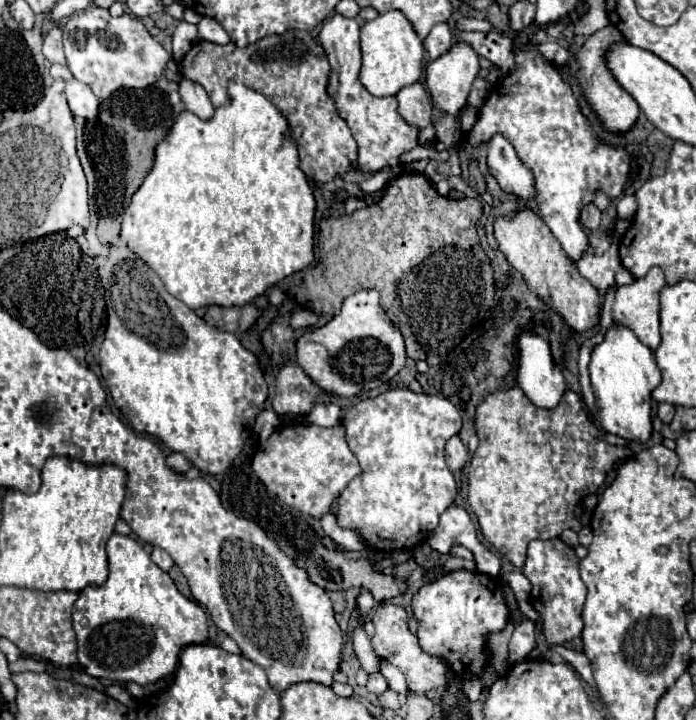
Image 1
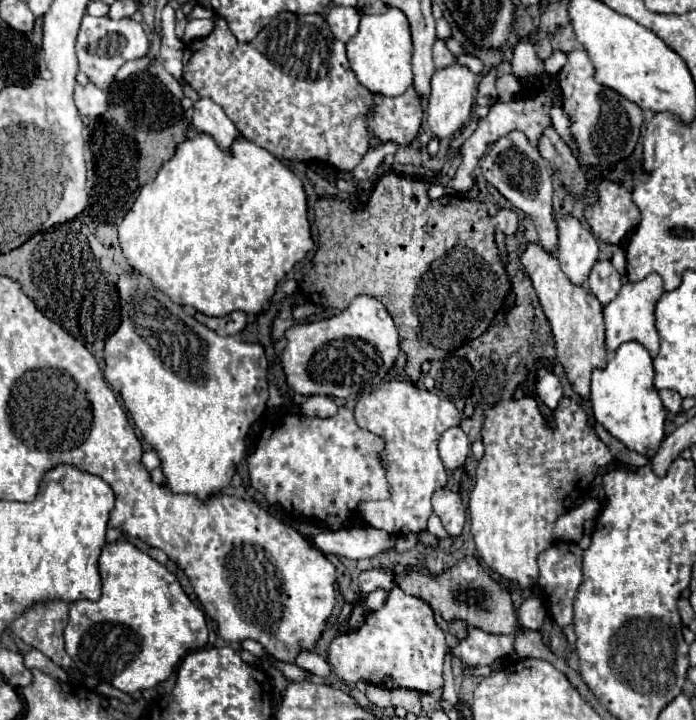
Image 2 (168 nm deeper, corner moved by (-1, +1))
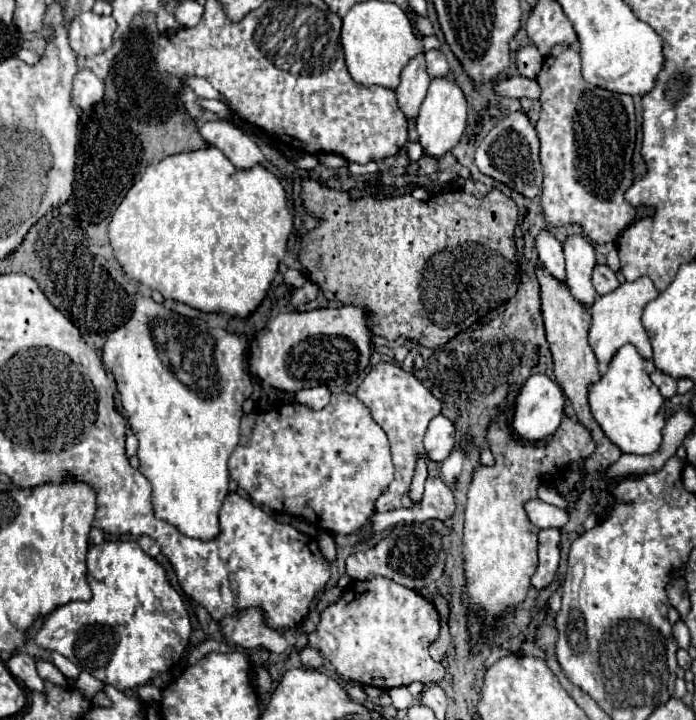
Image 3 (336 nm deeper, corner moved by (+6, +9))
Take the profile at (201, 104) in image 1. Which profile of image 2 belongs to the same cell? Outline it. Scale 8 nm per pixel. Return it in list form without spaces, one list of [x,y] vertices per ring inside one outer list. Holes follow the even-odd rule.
[[[202,98],[194,104],[192,124],[196,126],[198,132],[212,136],[214,142],[224,152],[228,152],[230,146],[234,144],[234,140],[238,140],[242,136],[240,130],[234,126],[234,122],[224,114],[224,110],[208,98]]]

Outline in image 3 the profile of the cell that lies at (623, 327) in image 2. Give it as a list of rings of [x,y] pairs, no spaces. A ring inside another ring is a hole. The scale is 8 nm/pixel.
[[[641,276],[639,280],[623,282],[611,294],[605,294],[599,300],[595,300],[595,304],[591,306],[593,324],[589,330],[589,344],[591,344],[599,362],[607,364],[611,360],[611,356],[623,344],[633,344],[645,360],[651,360],[651,342],[649,342],[649,336],[647,336],[643,324],[641,324],[641,314],[643,314],[645,304],[651,302],[657,294],[659,294],[659,290],[655,288],[653,280],[649,276]]]

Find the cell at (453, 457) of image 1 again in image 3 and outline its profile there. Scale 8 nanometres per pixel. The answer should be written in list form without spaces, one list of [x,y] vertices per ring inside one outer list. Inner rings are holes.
[[[435,416],[425,434],[427,456],[435,462],[443,462],[455,446],[455,426],[445,416]]]

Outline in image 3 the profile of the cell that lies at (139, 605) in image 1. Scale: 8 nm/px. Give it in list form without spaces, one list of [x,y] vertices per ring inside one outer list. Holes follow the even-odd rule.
[[[109,540],[99,546],[91,546],[87,552],[87,582],[93,590],[89,602],[69,602],[53,610],[43,628],[35,634],[35,642],[45,650],[55,650],[69,658],[75,666],[89,672],[103,684],[117,686],[119,690],[137,688],[179,662],[189,636],[193,632],[191,618],[181,594],[169,584],[165,570],[141,546],[133,540]]]

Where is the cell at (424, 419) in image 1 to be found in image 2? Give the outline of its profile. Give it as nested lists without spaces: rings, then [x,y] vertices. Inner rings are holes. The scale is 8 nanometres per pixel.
[[[390,380],[378,390],[362,396],[354,408],[360,428],[366,428],[386,440],[382,462],[388,468],[392,496],[380,502],[362,502],[360,514],[368,526],[404,536],[408,532],[426,530],[432,514],[432,492],[446,486],[446,468],[438,456],[438,438],[450,426],[460,424],[460,412],[452,402],[438,398],[426,388],[418,388],[408,380]]]

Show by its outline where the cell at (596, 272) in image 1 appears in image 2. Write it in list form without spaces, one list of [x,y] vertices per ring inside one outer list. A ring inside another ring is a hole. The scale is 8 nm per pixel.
[[[598,260],[588,278],[588,290],[600,300],[600,304],[606,306],[618,296],[620,286],[622,280],[620,274],[614,270],[614,266],[608,260]]]

